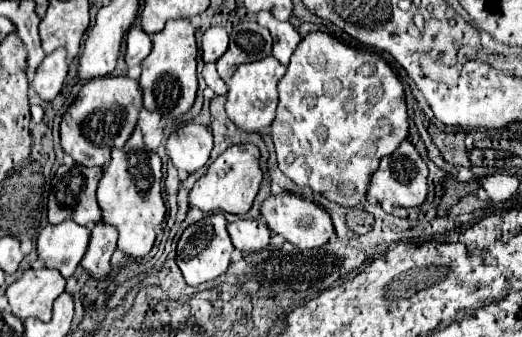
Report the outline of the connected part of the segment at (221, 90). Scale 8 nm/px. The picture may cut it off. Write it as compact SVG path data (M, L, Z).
M204 64L202 78L204 78L204 82L206 82L206 84L208 84L208 86L218 94L218 96L224 96L224 94L226 94L226 84L224 84L222 78L218 76L214 64Z

